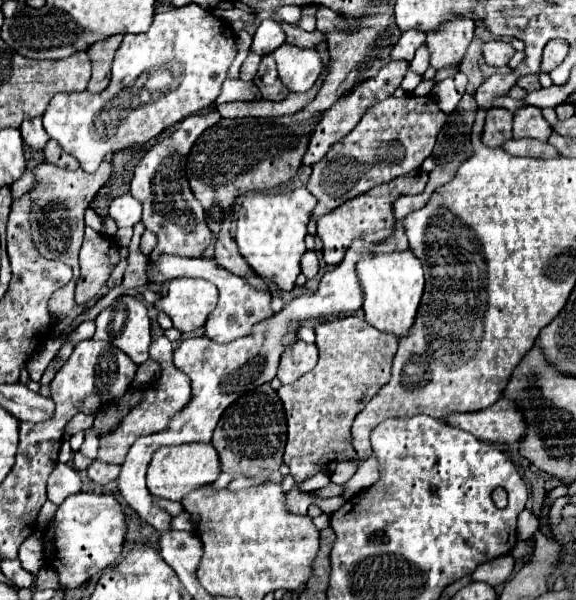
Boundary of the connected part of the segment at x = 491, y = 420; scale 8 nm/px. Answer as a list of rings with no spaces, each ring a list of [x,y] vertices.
[[[499,398],[493,406],[477,412],[453,412],[443,418],[445,424],[463,428],[479,440],[487,442],[517,442],[523,436],[523,416],[507,402]]]

